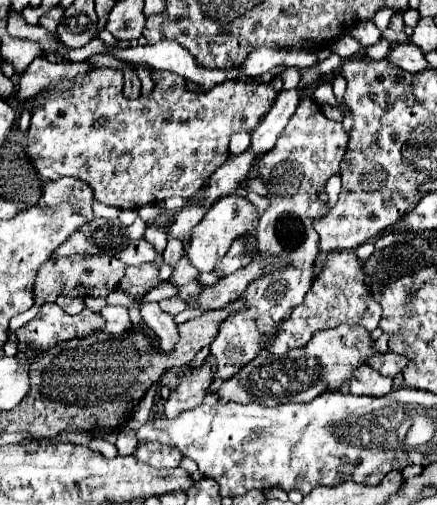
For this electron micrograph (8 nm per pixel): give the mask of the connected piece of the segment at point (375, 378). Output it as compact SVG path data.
M362 365L350 379L350 391L354 391L354 395L388 395L392 391L392 379Z

